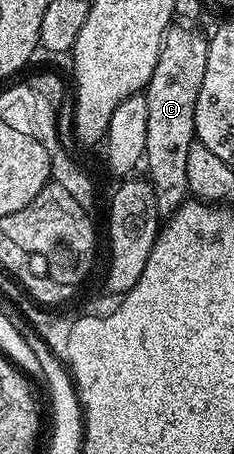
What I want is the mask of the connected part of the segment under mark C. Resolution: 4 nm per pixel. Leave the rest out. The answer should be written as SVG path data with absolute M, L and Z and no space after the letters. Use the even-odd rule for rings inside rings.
M172 25L163 36L163 44L159 48L159 60L155 64L155 72L143 93L147 100L147 144L145 145L144 165L149 165L147 181L153 186L157 197L158 215L174 214L190 197L187 184L187 152L191 152L191 144L195 140L195 100L199 100L199 88L203 88L203 72L207 72L207 52L209 38L200 34L200 29L181 30Z

